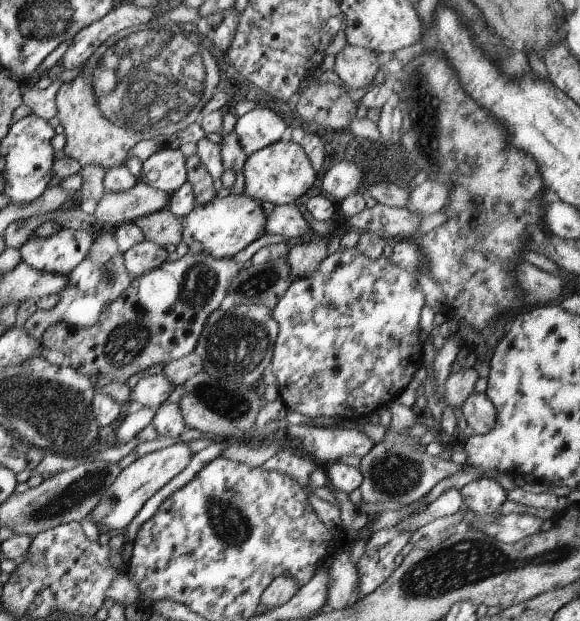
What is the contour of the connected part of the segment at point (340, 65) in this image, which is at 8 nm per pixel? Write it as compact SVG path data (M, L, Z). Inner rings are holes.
M347 44L335 55L332 71L338 77L336 82L342 83L351 93L353 89L364 89L372 83L377 69L375 53Z

